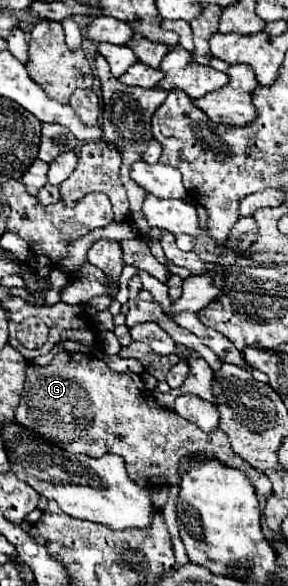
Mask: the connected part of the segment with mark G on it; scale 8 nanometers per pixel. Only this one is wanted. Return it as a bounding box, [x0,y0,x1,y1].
[16,351,272,497]

